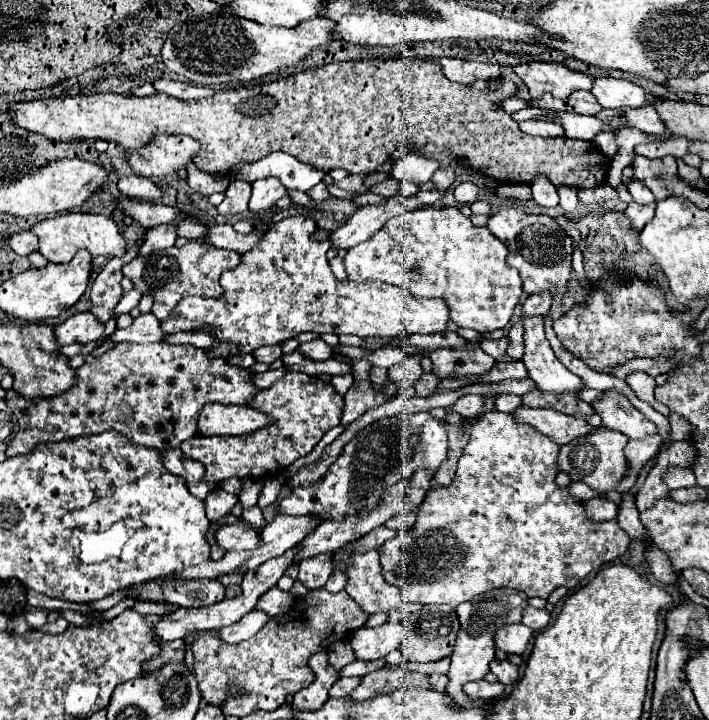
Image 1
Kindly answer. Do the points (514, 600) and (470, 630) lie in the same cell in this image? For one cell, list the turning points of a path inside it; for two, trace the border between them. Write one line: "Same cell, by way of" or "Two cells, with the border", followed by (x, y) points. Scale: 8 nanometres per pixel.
Same cell, by way of (492, 610)

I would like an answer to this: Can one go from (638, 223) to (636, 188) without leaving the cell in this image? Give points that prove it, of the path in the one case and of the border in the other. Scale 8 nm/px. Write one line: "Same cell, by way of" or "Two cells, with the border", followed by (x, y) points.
Two cells, with the border (632, 200), (641, 205), (650, 205), (656, 202)

